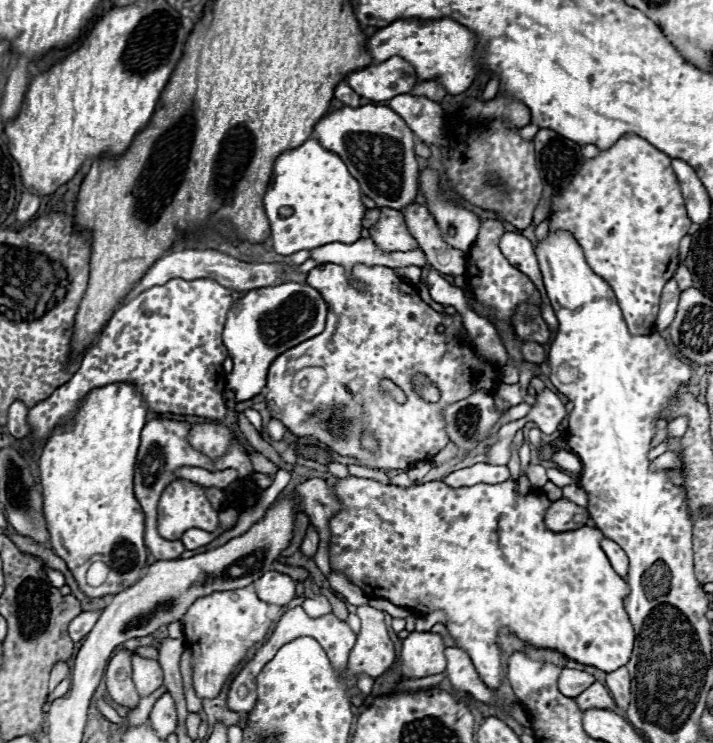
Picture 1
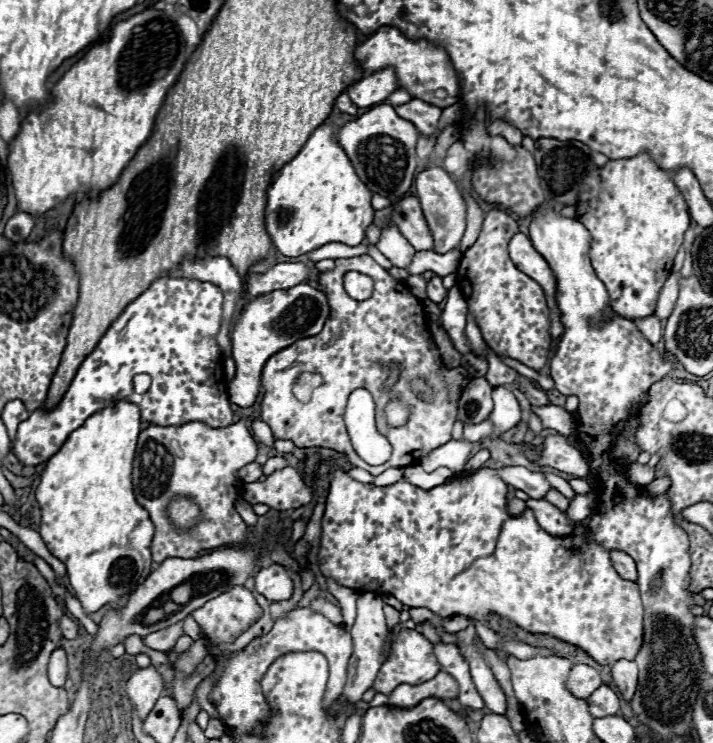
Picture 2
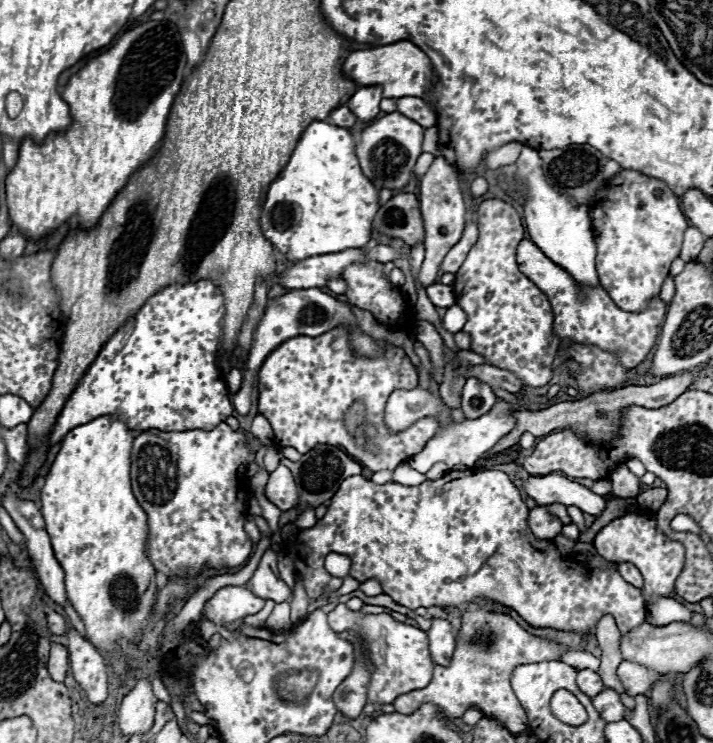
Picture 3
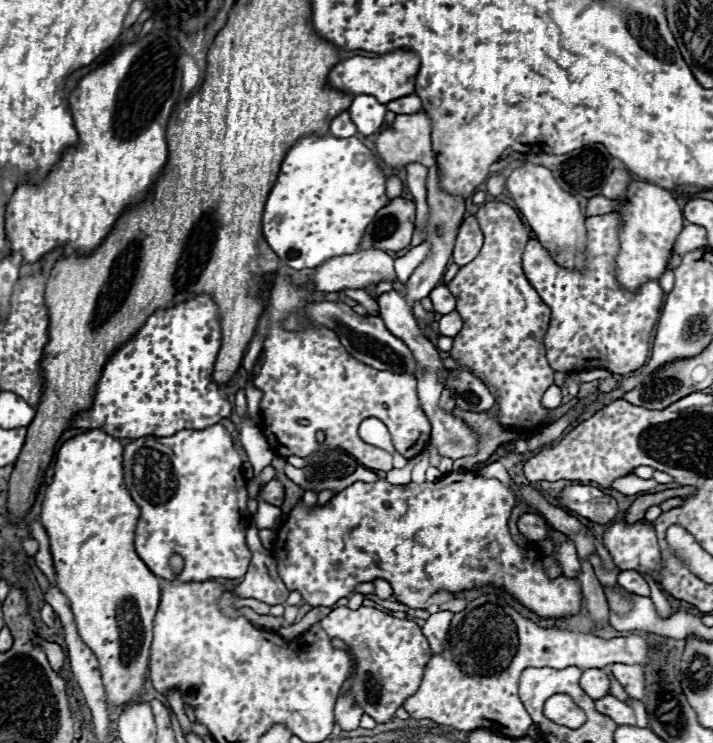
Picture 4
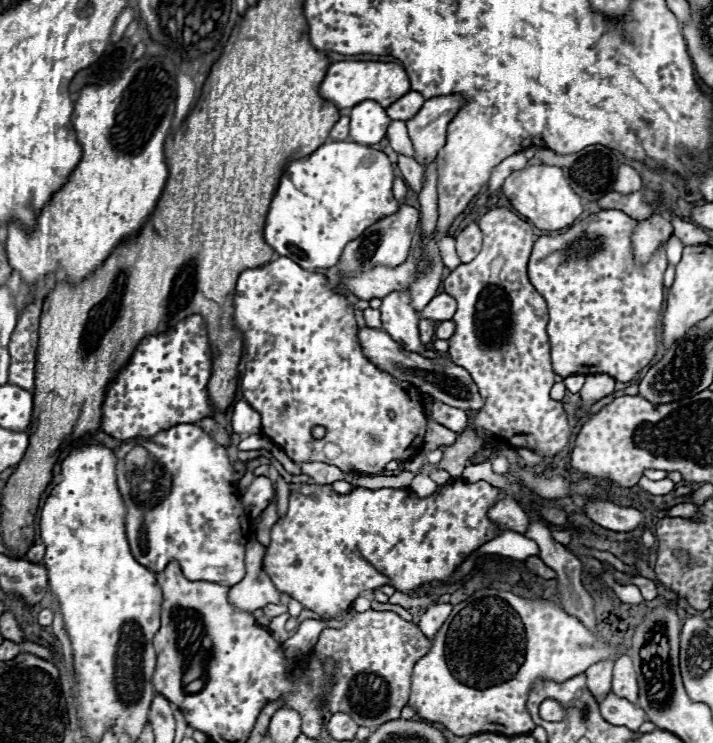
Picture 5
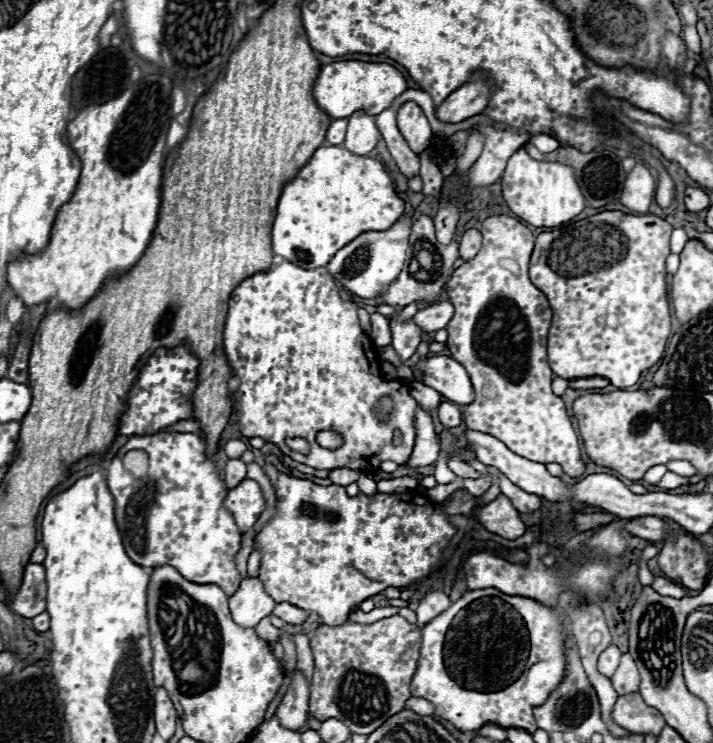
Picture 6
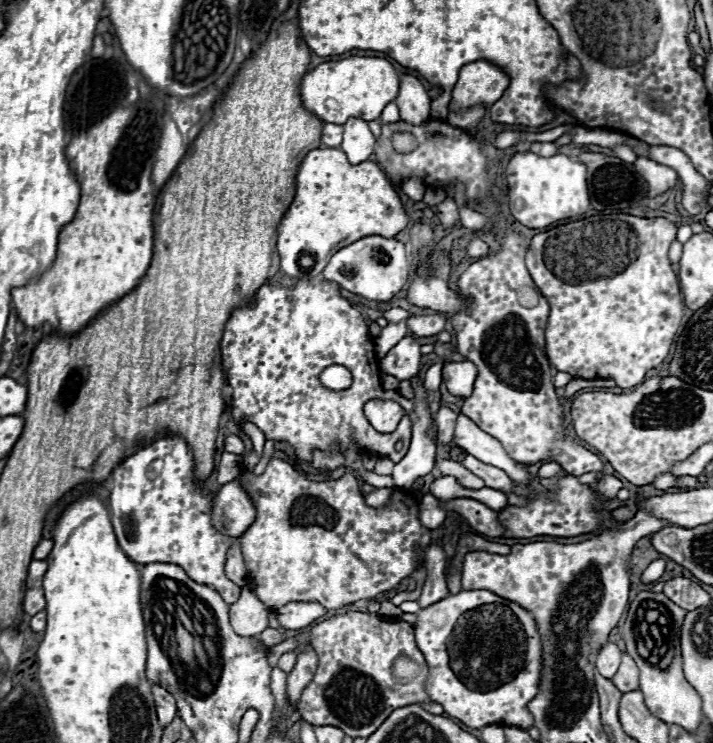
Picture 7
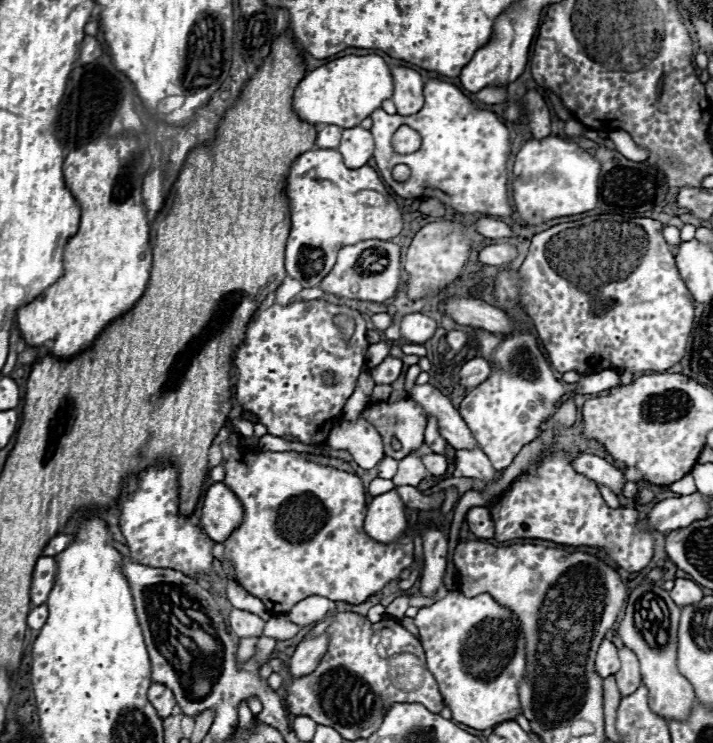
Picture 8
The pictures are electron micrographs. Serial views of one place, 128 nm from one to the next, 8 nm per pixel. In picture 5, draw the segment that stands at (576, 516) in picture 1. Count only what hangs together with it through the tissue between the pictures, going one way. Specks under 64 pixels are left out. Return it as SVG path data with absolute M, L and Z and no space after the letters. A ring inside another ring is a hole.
M502 498L498 500L490 510L488 518L502 530L512 530L518 534L524 534L528 528L528 516L520 508L520 504L514 498Z

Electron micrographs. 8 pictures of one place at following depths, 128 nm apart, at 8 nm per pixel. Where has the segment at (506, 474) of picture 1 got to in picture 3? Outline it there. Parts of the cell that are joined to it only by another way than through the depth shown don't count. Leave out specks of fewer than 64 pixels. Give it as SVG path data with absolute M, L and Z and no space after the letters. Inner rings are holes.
M558 474L548 476L530 476L524 480L524 488L530 498L536 500L540 506L550 504L564 504L564 506L576 506L586 514L598 516L606 510L606 504L610 498L594 494L590 488Z

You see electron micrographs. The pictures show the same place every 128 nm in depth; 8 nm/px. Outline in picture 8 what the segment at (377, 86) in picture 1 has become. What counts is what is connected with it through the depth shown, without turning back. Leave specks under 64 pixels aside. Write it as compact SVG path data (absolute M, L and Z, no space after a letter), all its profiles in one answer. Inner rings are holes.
M354 126L342 132L342 144L338 146L338 150L344 156L344 162L348 168L360 168L368 164L368 160L372 158L374 138L370 130Z

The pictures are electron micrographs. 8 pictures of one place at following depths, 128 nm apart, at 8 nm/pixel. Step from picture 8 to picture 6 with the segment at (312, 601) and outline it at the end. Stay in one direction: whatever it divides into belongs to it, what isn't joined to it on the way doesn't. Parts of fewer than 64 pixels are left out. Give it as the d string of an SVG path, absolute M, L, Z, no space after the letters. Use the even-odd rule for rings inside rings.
M288 602L276 604L276 608L274 608L272 614L278 616L278 618L282 618L286 624L304 624L306 618L310 616L308 610L302 610L298 606L294 606L294 604L288 604Z

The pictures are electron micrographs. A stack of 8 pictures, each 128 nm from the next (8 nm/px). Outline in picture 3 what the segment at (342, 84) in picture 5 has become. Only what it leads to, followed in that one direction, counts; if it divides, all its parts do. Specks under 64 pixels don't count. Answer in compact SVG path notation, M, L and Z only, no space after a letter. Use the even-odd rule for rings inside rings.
M394 42L370 50L352 52L344 66L344 76L354 80L358 86L382 86L384 98L404 98L404 96L418 96L422 98L434 84L434 74L428 56L416 48L412 42Z

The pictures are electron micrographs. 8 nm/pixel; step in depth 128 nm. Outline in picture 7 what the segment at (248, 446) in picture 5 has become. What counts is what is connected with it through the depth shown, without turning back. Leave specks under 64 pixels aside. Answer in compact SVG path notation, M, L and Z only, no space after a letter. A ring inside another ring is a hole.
M230 434L230 436L226 436L224 450L230 452L230 454L244 454L244 442L242 442L238 436Z

